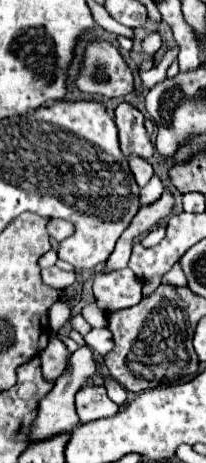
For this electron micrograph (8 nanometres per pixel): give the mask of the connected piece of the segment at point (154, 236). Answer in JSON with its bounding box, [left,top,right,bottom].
[140,226,166,248]

